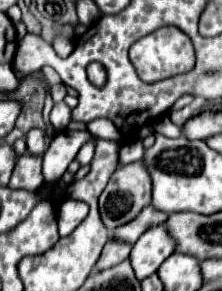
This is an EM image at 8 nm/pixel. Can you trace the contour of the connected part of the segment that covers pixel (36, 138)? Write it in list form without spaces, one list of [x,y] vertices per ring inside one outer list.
[[[32,129],[28,135],[26,135],[26,143],[28,143],[28,153],[30,155],[44,155],[48,145],[50,145],[50,139],[46,137],[44,131],[40,129]]]

